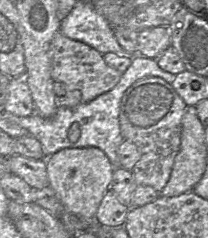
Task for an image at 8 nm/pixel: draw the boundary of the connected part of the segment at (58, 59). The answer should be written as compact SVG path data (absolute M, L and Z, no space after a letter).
M58 32L51 42L52 67L51 76L53 81L64 84L66 94L57 98L60 106L69 108L87 103L99 95L110 91L120 81L123 73L110 67L105 62L103 55L94 48L64 36Z

